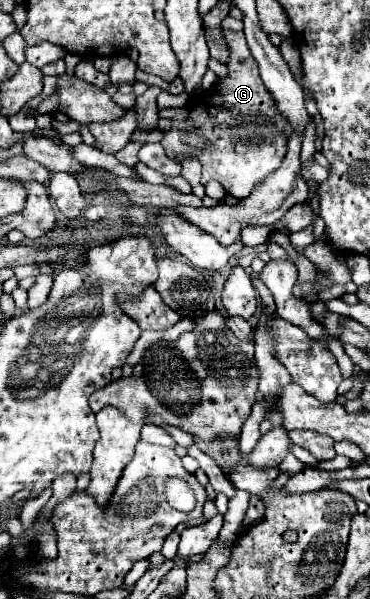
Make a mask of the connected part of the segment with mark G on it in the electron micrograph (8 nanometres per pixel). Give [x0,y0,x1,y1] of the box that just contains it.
[162,31,292,199]

